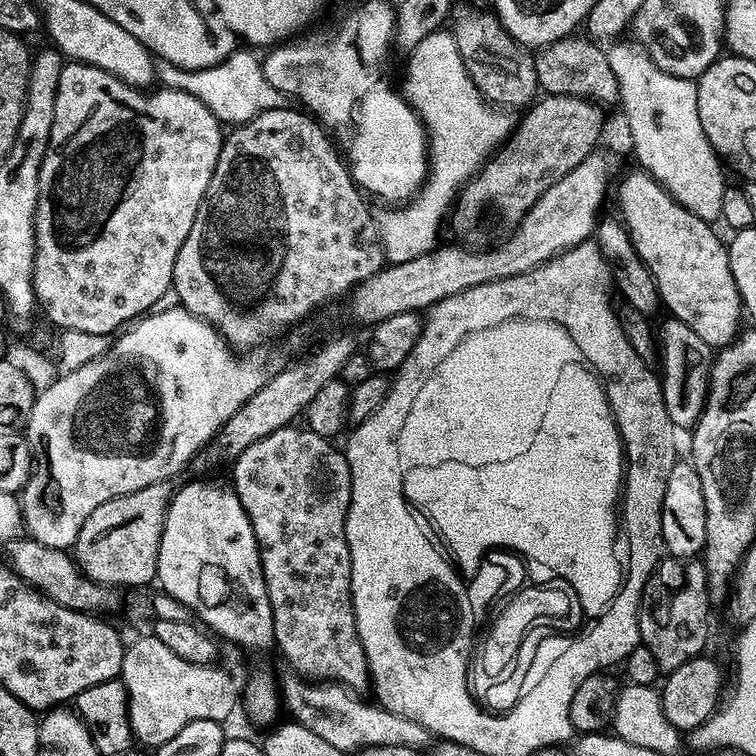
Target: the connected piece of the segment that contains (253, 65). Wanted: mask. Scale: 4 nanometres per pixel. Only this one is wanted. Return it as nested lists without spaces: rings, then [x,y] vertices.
[[[239,49],[222,63],[210,68],[200,68],[198,71],[188,71],[159,59],[155,63],[154,72],[163,87],[182,89],[186,93],[194,94],[221,123],[230,122],[231,125],[239,126],[268,109],[284,108],[288,104],[287,96],[266,82],[261,59],[250,52],[253,51]]]

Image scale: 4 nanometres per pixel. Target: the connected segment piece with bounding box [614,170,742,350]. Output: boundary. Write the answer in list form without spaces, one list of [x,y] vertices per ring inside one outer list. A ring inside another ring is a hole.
[[[635,171],[626,173],[617,188],[615,185],[614,196],[616,192],[616,200],[620,203],[619,215],[622,217],[622,223],[628,229],[634,249],[652,272],[659,299],[664,304],[668,303],[668,308],[672,311],[669,313],[675,319],[682,321],[685,329],[691,335],[693,332],[702,343],[713,344],[713,349],[716,350],[731,344],[741,327],[739,324],[740,316],[742,317],[742,305],[740,291],[736,288],[730,270],[725,241],[723,239],[720,241],[719,234],[708,225],[711,223],[705,217],[696,216],[681,206],[649,172]]]

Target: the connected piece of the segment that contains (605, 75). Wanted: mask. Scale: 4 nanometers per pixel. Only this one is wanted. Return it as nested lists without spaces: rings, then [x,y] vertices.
[[[565,38],[539,49],[535,57],[537,85],[549,96],[580,96],[601,106],[615,105],[620,91],[614,70],[610,70],[607,51],[589,39],[576,39]]]

